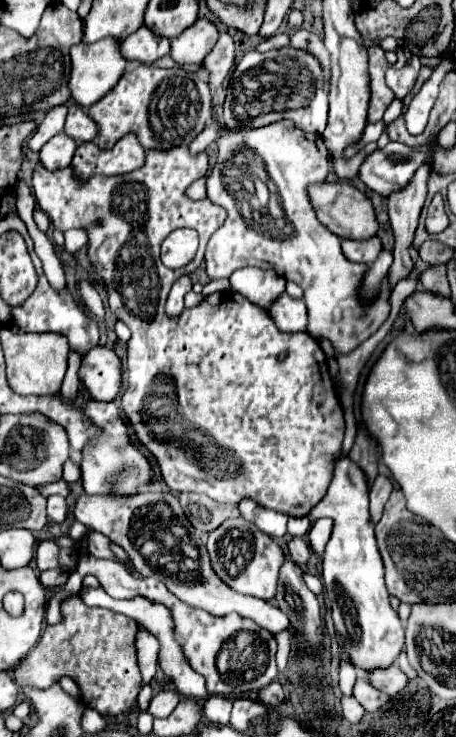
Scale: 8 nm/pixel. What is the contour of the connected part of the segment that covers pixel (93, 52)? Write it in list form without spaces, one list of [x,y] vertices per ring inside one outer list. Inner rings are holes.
[[[104,37],[96,43],[80,43],[70,49],[70,59],[72,59],[72,73],[70,73],[70,91],[72,99],[80,103],[82,107],[88,107],[96,103],[104,93],[108,93],[118,79],[122,77],[126,69],[126,59],[120,53],[120,41],[112,37]]]

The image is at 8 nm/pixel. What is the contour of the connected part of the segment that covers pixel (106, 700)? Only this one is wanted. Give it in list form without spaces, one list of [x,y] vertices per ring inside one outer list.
[[[68,597],[62,603],[64,621],[46,627],[40,643],[14,667],[12,675],[20,687],[46,689],[60,677],[68,675],[80,687],[86,707],[96,709],[102,717],[124,713],[136,703],[142,687],[142,675],[136,661],[138,625],[124,615],[86,607],[80,597]]]

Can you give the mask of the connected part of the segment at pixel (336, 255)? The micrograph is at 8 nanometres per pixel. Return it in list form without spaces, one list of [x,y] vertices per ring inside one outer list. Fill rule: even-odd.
[[[212,111],[212,121],[196,135],[196,139],[190,143],[190,147],[206,147],[210,143],[218,145],[218,159],[216,159],[216,165],[214,165],[208,181],[206,181],[206,189],[208,189],[208,197],[228,211],[228,217],[226,217],[224,225],[208,241],[208,247],[206,247],[206,273],[208,273],[208,277],[210,279],[230,277],[232,271],[236,271],[240,267],[246,267],[246,265],[278,271],[282,277],[286,277],[288,281],[298,283],[304,289],[304,303],[308,307],[308,329],[306,331],[312,337],[330,339],[332,345],[334,345],[336,355],[338,353],[350,353],[354,347],[358,347],[362,341],[366,341],[372,333],[376,333],[376,329],[388,319],[392,283],[390,283],[390,279],[386,275],[382,279],[382,283],[380,283],[378,295],[372,301],[362,301],[358,297],[358,289],[362,287],[362,279],[364,279],[368,267],[362,265],[362,263],[348,261],[344,257],[342,249],[340,249],[340,239],[334,237],[316,217],[316,211],[314,211],[314,207],[310,203],[310,197],[308,197],[308,187],[316,185],[316,183],[324,183],[326,175],[328,175],[328,149],[326,149],[322,137],[320,135],[306,135],[302,129],[298,129],[288,119],[282,119],[280,123],[270,123],[266,127],[234,133],[228,127],[220,127],[220,123],[216,119],[216,111]],[[240,147],[252,149],[256,155],[260,155],[264,159],[266,165],[278,165],[278,177],[270,175],[270,179],[274,181],[274,185],[278,189],[278,195],[280,195],[282,217],[274,217],[266,209],[256,211],[256,209],[252,209],[250,199],[246,199],[244,193],[228,193],[224,189],[220,171],[224,167],[224,161],[228,161],[232,157],[232,153],[238,151]]]

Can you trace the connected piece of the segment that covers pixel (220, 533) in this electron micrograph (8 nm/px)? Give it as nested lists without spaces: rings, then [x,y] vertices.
[[[244,517],[228,519],[208,535],[208,553],[214,571],[224,579],[226,585],[234,587],[242,595],[252,595],[258,599],[272,599],[276,591],[278,571],[284,559],[282,547],[266,533],[262,533],[254,523]]]

